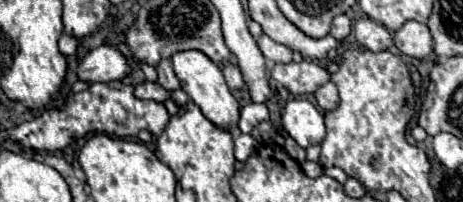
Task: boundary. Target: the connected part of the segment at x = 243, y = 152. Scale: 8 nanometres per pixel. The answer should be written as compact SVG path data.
M238 133L234 139L234 155L238 161L246 161L250 157L250 153L254 153L256 149L256 141L250 135Z

